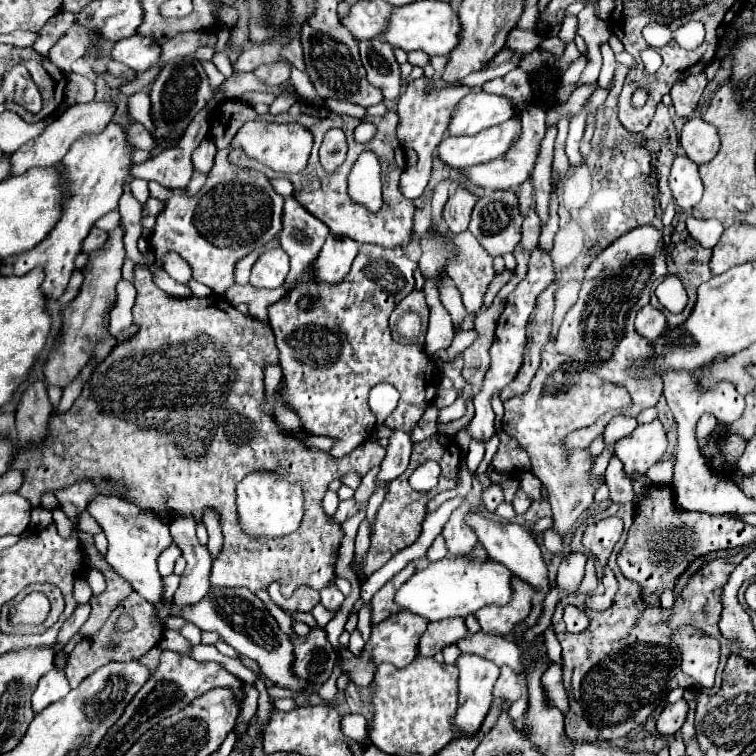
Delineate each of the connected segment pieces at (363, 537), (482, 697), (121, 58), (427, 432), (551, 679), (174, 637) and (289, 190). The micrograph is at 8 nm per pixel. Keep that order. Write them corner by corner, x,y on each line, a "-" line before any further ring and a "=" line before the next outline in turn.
363,519
361,525
359,525
359,531
357,531
357,537
355,537
355,559
357,559
359,563
363,561
367,549
369,549
369,535
371,535
371,531
369,531
369,521
=
461,653
455,661
459,673
459,709
453,719
453,725
463,733
463,737
471,737
479,731
491,701
493,701
493,685
499,677
499,667
479,655
=
141,35
121,39
111,49
111,59
135,69
137,73
143,73
151,65
155,65
159,61
159,55
161,55
161,47
157,45
157,41
=
429,405
427,407
427,411
423,413
423,417
419,419
419,423
413,427
413,431
409,435
411,437
411,443
419,443
419,441
435,435
435,431
437,431
437,427
435,427
437,413
439,413
439,409
435,405
=
551,663
551,667
545,671
543,687
547,695
547,703
559,707
561,711
567,711
567,697
561,697
561,695
567,695
567,693
563,689
561,667
557,663
=
165,628
159,646
161,646
163,650
168,649
185,655
185,657
191,657
191,643
181,635
181,631
=
271,179
271,185
283,197
291,197
293,195
293,185
287,179

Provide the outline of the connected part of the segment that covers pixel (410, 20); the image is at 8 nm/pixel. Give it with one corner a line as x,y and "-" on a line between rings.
415,1
409,5
401,5
401,9
393,7
389,25
385,33
381,33
381,39
387,41
395,49
403,49
407,53
421,49
433,57
433,55
449,55
459,43
459,31
461,31
459,17
453,13
449,3

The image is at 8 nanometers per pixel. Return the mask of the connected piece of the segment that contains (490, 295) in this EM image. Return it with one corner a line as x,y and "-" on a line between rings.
504,270
501,274
496,275
493,281
491,282
491,287
489,287
489,291
487,291
487,295
485,295
485,305
483,305
483,309
481,311
485,311
489,305
491,305
491,301
495,299
495,295
499,293
499,289
511,279
513,276
513,271

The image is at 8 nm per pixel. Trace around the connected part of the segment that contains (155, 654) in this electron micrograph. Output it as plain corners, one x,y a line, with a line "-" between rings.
158,645
153,647
147,652
147,655
143,655
143,657
141,657
141,663
149,665
149,669
151,669
151,671
155,671
155,667
159,665
161,651
162,649

